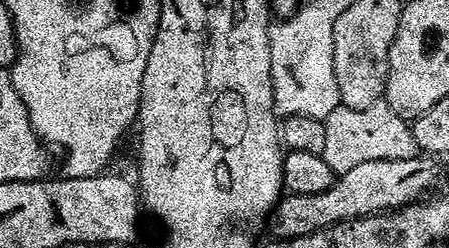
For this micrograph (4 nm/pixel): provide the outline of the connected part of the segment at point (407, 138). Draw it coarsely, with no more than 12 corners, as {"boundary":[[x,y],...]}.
{"boundary":[[384,102],[323,119],[334,175],[420,155],[412,125]]}

